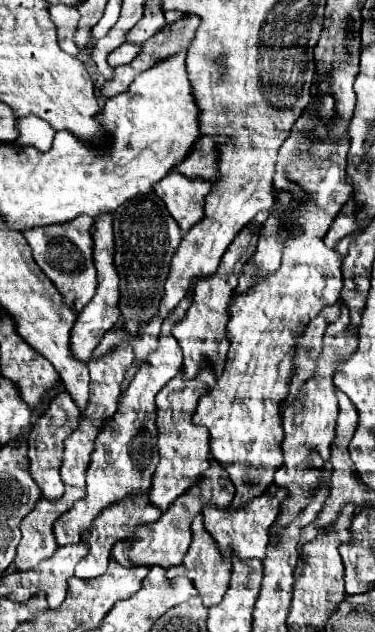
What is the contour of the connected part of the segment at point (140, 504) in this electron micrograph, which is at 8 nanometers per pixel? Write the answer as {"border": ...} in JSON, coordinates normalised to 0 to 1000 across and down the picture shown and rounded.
{"border":[[[363,785],[363,791],[336,791],[336,797],[315,797],[299,804],[283,804],[261,820],[256,829],[245,829],[251,839],[224,845],[224,861],[235,864],[240,877],[203,896],[197,911],[219,915],[219,918],[245,918],[261,915],[283,905],[288,889],[293,889],[293,870],[299,861],[309,861],[315,854],[336,854],[352,848],[352,842],[363,842],[368,832],[389,832],[405,829],[411,823],[421,823],[432,813],[416,810],[416,804],[405,804],[405,797],[395,797],[395,785]]]}

